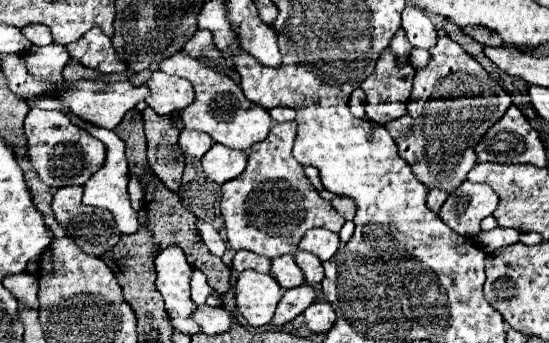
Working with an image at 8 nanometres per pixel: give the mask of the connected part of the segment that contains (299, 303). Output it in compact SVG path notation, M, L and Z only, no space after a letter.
M303 284L303 286L297 286L297 288L289 288L283 292L283 298L277 306L277 312L271 320L273 326L283 326L287 322L291 322L295 316L303 314L305 308L317 300L317 292L313 286L309 284Z

